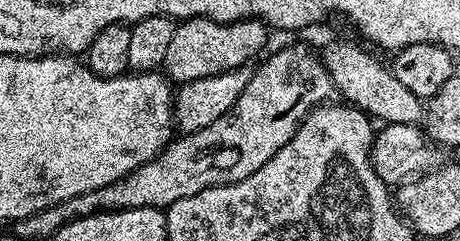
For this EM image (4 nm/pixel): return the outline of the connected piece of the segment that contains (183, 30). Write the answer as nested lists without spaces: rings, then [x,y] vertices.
[[[190,18],[177,27],[167,47],[164,73],[174,83],[190,82],[207,76],[223,74],[228,70],[252,63],[252,58],[265,46],[267,27],[260,20],[244,22],[213,22],[210,18]]]

